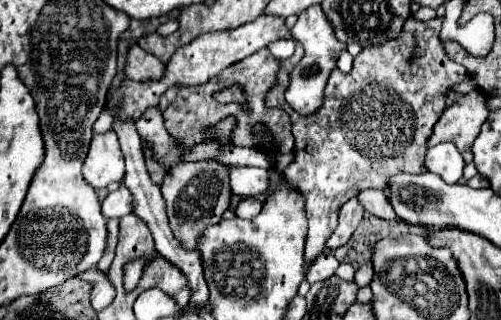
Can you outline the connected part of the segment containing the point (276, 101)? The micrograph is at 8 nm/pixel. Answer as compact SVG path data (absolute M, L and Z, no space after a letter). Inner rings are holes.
M409 18L403 26L403 32L395 40L387 40L379 46L367 46L363 52L355 58L351 74L341 74L337 68L329 76L329 84L325 86L323 104L317 112L301 116L295 112L283 98L283 92L289 85L291 72L295 64L303 56L303 46L295 46L295 54L287 60L281 60L281 68L277 74L275 86L267 92L267 106L279 106L285 112L291 114L293 120L293 134L295 134L295 160L287 166L283 172L283 178L291 188L297 188L297 192L305 198L305 212L309 222L307 242L305 242L305 270L309 264L325 250L327 238L333 234L333 228L337 226L337 214L339 208L353 198L357 192L365 188L379 188L385 190L385 184L389 184L389 176L397 174L421 174L425 172L425 142L431 134L433 124L441 116L445 108L445 94L449 86L463 82L467 78L467 70L461 68L461 64L449 60L441 40L441 18L435 18L431 22L415 22ZM417 54L415 62L409 62L411 56Z

